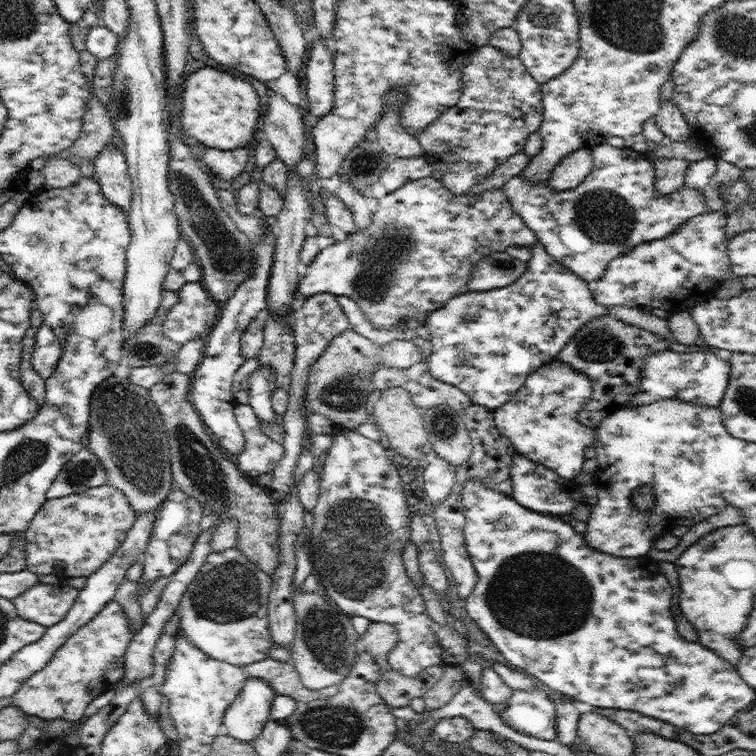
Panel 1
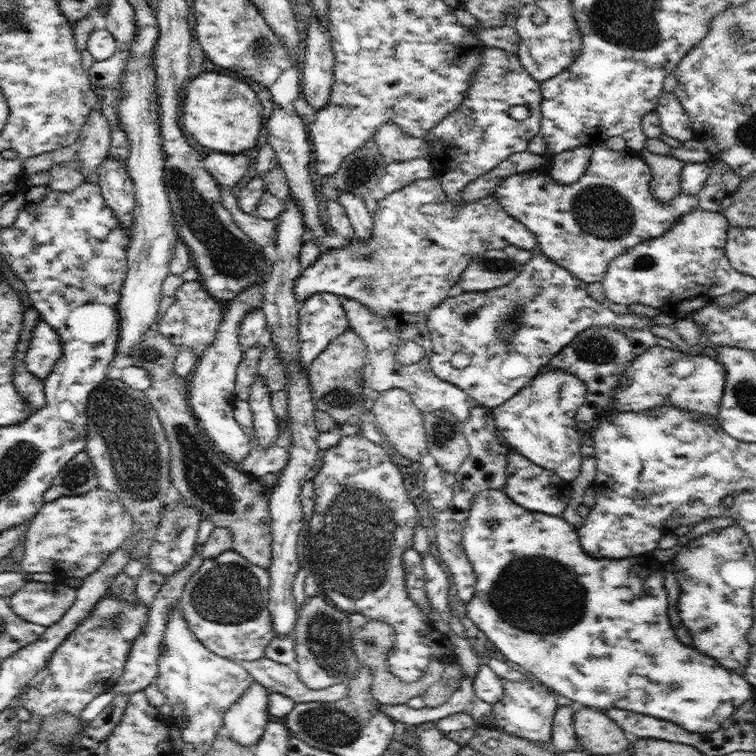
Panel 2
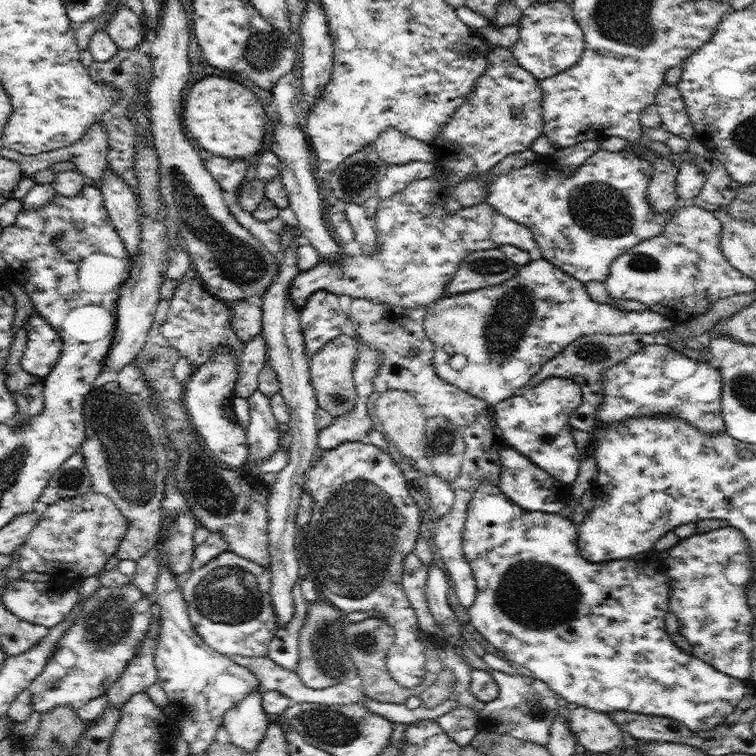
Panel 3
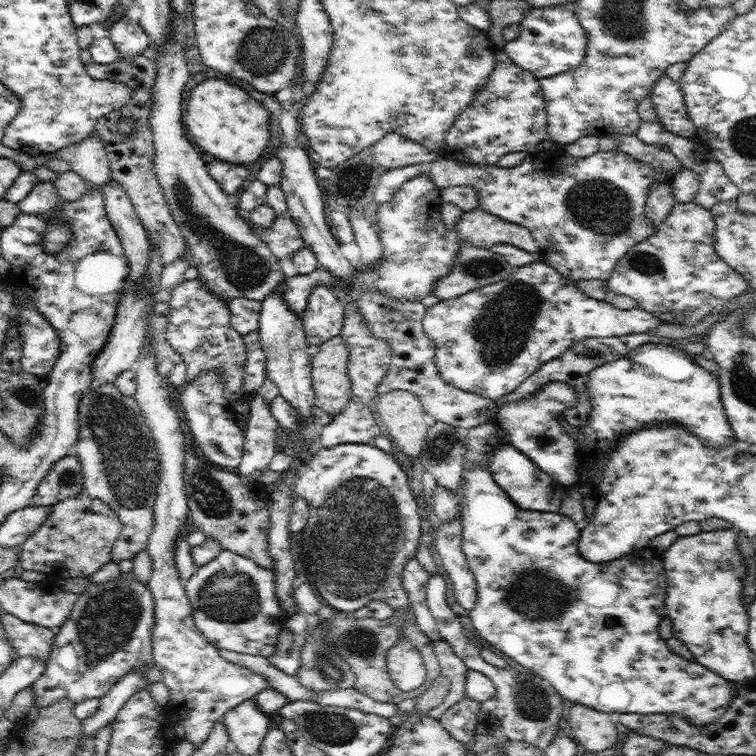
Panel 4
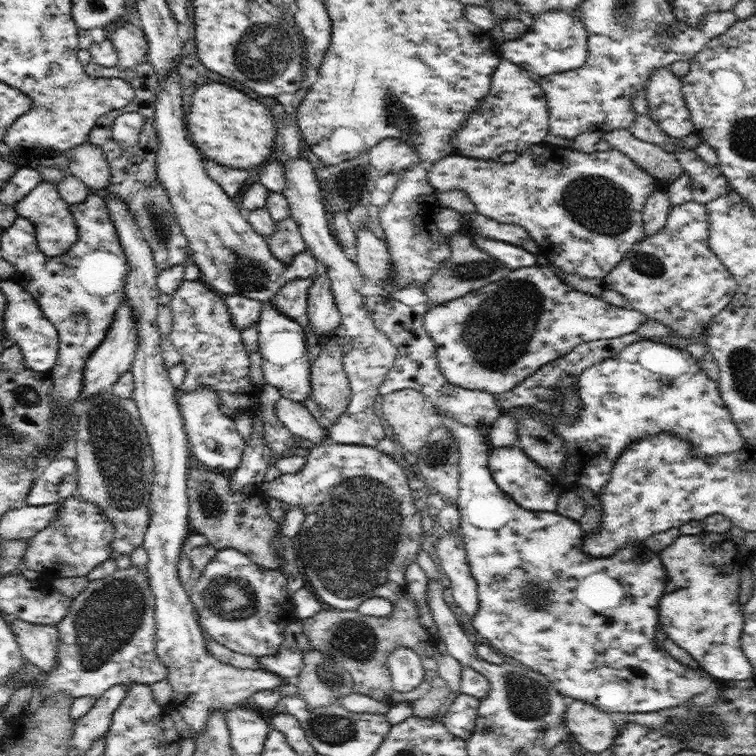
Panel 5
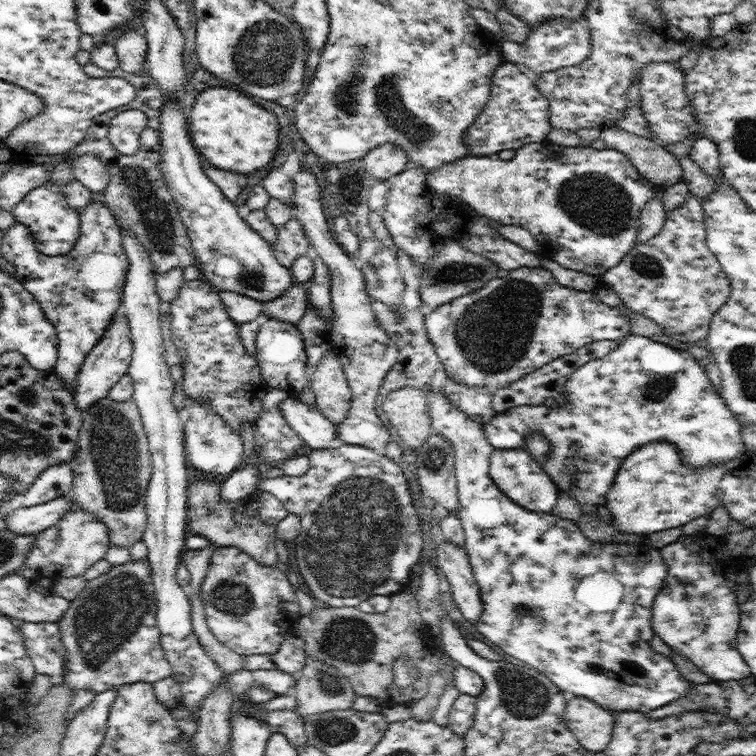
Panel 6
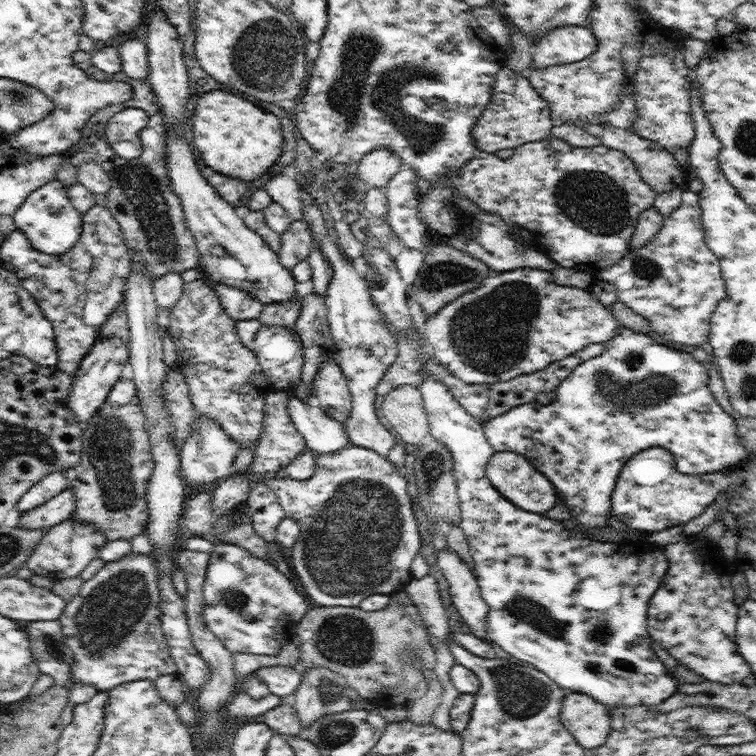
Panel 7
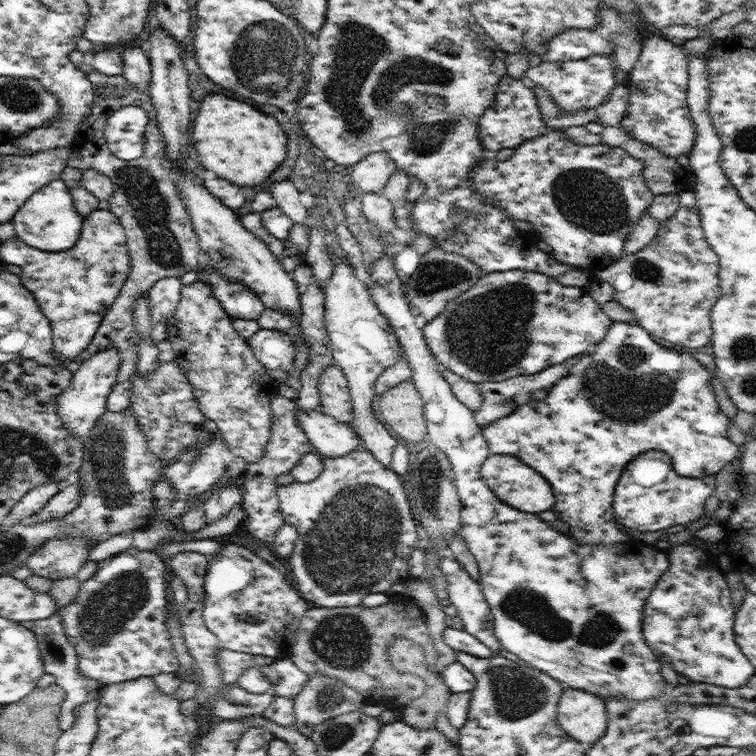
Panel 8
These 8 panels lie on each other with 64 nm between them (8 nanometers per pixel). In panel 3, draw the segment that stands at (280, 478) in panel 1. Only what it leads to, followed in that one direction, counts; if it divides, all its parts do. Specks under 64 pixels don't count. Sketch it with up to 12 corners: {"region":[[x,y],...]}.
{"region":[[320,289],[299,321],[308,359],[348,331],[338,294]]}

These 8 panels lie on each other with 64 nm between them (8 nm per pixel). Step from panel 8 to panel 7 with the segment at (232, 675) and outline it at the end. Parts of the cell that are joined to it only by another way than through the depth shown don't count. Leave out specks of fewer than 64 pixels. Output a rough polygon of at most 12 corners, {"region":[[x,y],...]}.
{"region":[[288,640],[280,654],[234,653],[236,680],[260,668],[291,666],[298,668],[300,652]]}

